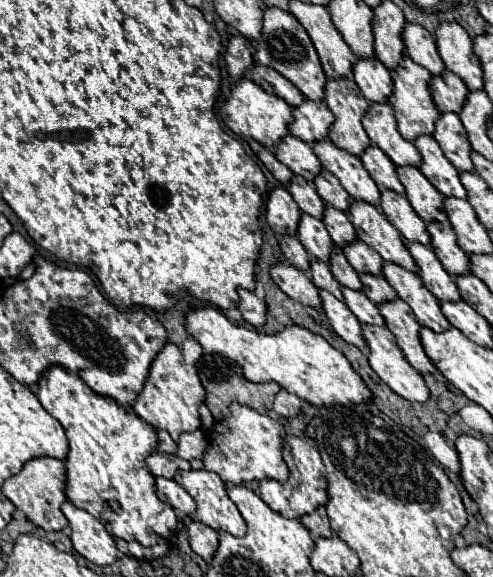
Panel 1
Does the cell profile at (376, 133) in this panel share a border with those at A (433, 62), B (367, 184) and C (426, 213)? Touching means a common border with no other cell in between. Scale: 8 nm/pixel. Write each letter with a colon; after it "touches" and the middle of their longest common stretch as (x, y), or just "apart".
A: apart
B: apart
C: touches (408, 164)

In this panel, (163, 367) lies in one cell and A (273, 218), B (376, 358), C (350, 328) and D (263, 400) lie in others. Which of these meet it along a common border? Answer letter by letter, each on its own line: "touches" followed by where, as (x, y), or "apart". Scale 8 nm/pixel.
A: apart
B: apart
C: apart
D: touches (200, 382)

